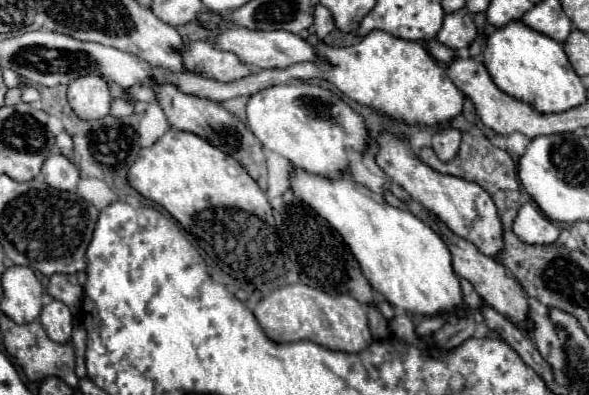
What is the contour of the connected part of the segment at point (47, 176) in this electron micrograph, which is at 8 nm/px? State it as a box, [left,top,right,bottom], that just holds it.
[42,154,80,192]

